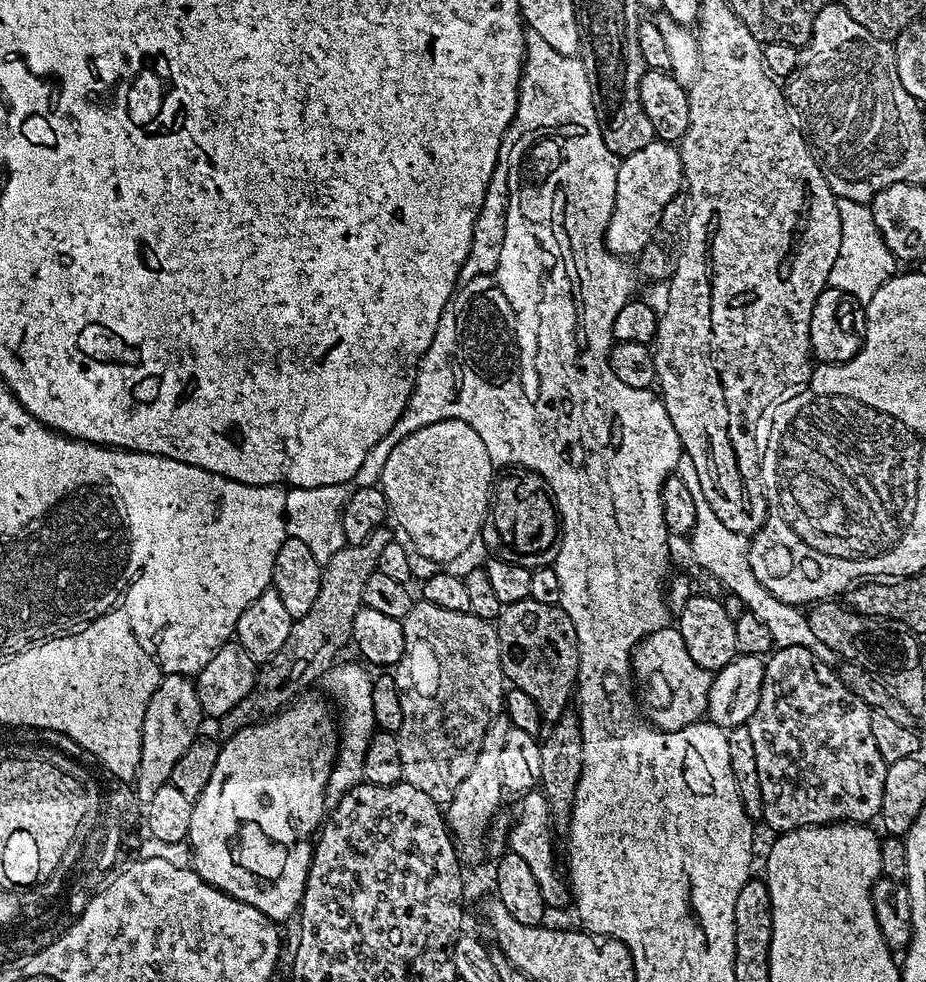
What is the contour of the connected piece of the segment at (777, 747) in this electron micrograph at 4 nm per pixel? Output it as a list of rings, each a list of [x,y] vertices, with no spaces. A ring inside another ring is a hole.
[[[843,692],[839,698],[832,698],[832,718],[822,718],[822,714],[810,714],[810,726],[794,723],[792,716],[798,716],[798,720],[804,720],[804,714],[792,714],[792,710],[760,710],[753,712],[748,719],[749,736],[753,739],[754,755],[760,756],[757,760],[759,790],[762,792],[763,810],[761,819],[764,820],[790,820],[800,822],[809,819],[810,822],[829,823],[829,822],[855,822],[863,811],[871,811],[874,806],[874,796],[882,793],[882,777],[887,774],[888,762],[884,760],[878,740],[874,734],[876,732],[874,725],[870,722],[871,709],[861,700]]]

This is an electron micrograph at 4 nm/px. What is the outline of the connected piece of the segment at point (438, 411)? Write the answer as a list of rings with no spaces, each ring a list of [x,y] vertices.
[[[420,364],[416,369],[416,386],[408,399],[408,406],[398,418],[398,422],[392,424],[391,430],[385,432],[381,440],[366,454],[362,466],[354,474],[354,484],[357,489],[371,488],[379,481],[382,466],[386,464],[386,458],[390,450],[402,438],[414,434],[414,430],[422,430],[422,426],[430,426],[434,422],[443,420],[456,420],[456,374],[446,376],[440,364]]]

